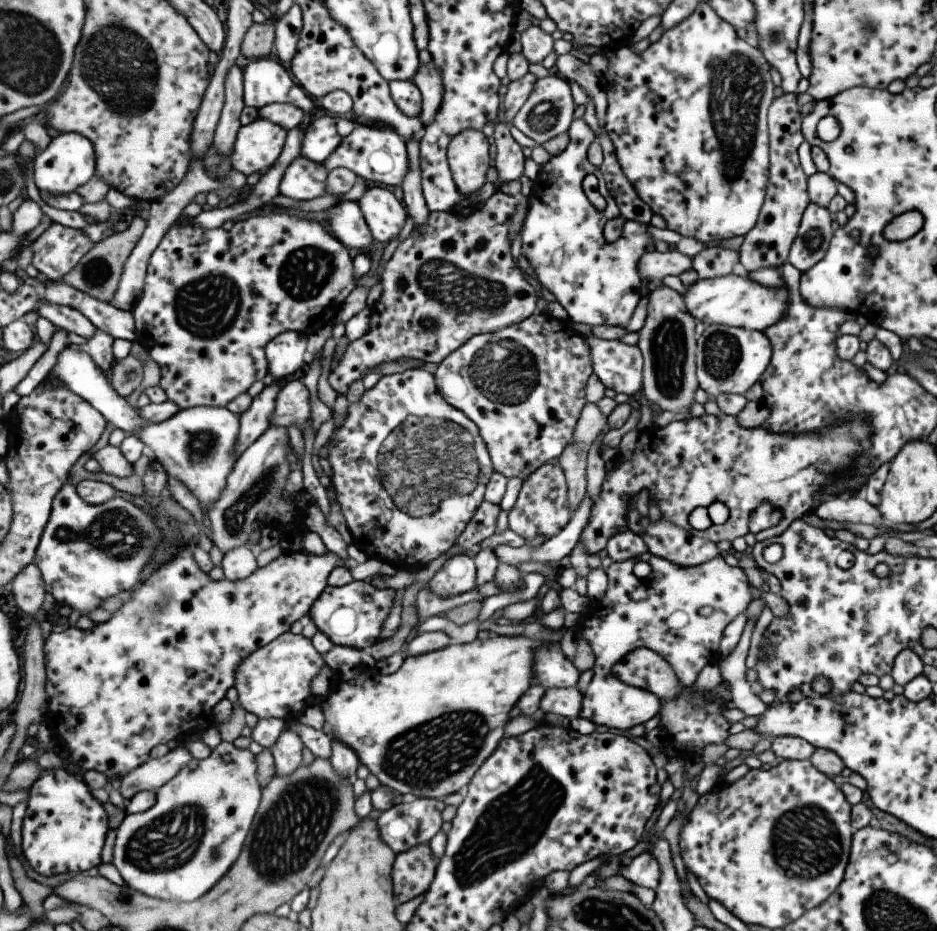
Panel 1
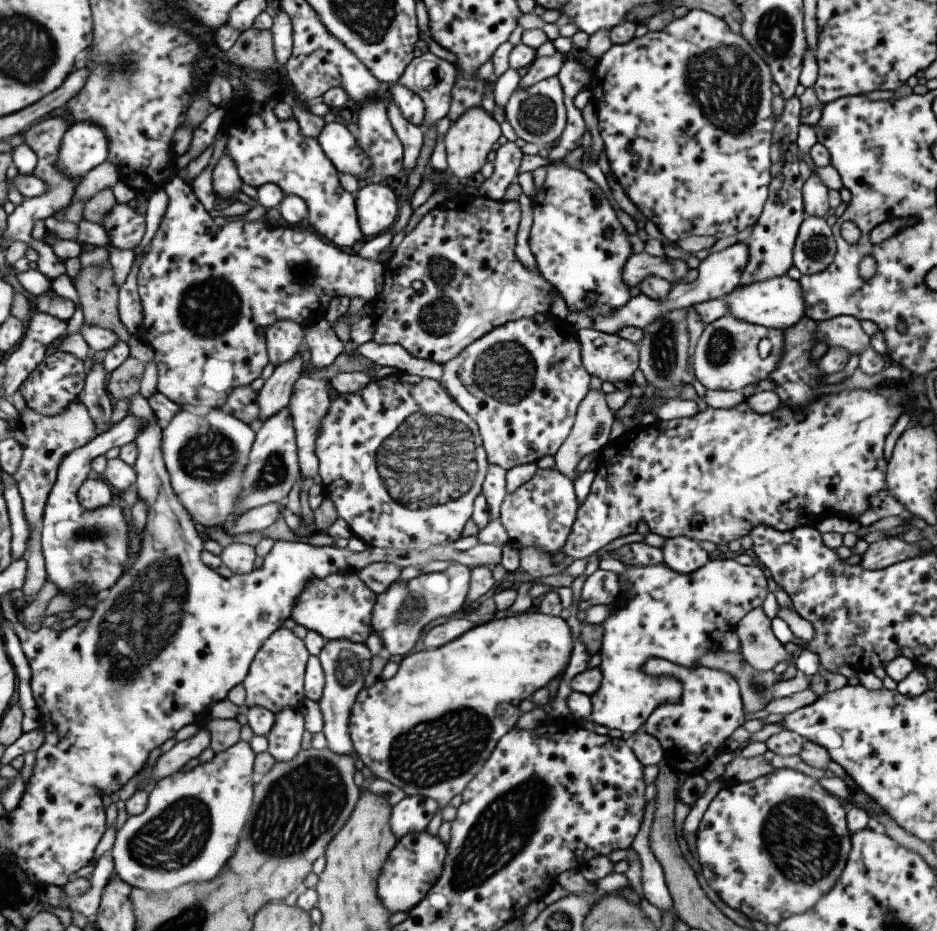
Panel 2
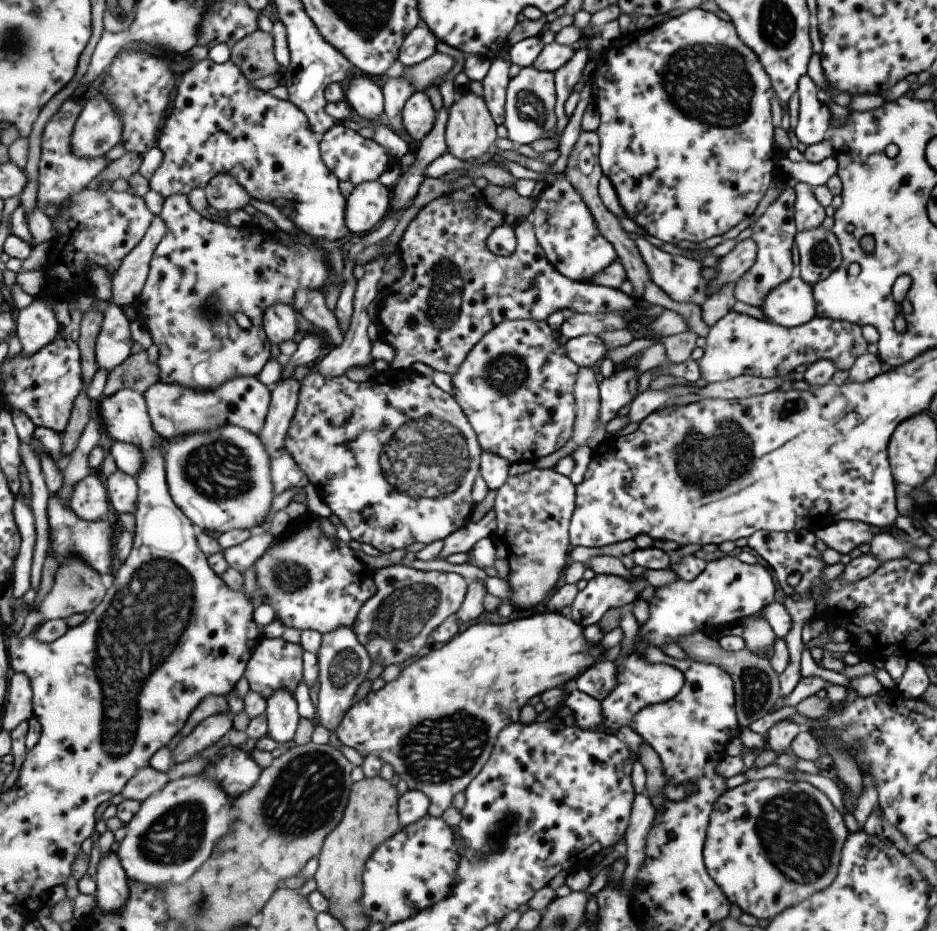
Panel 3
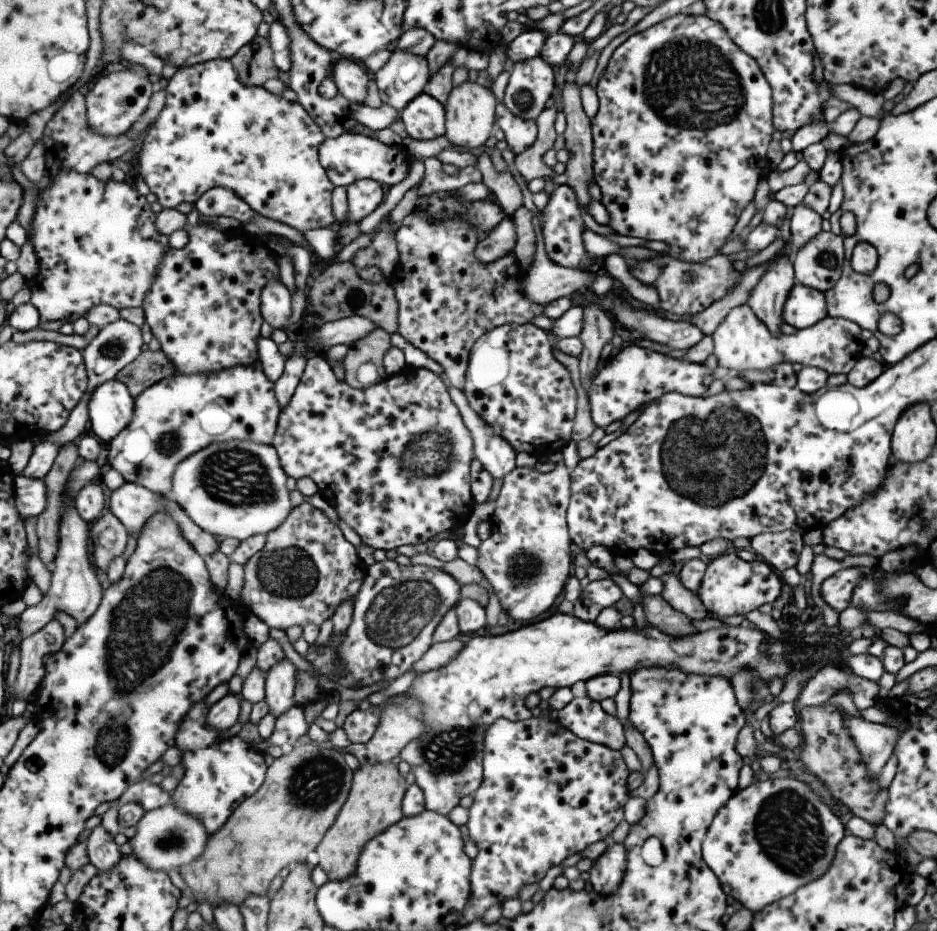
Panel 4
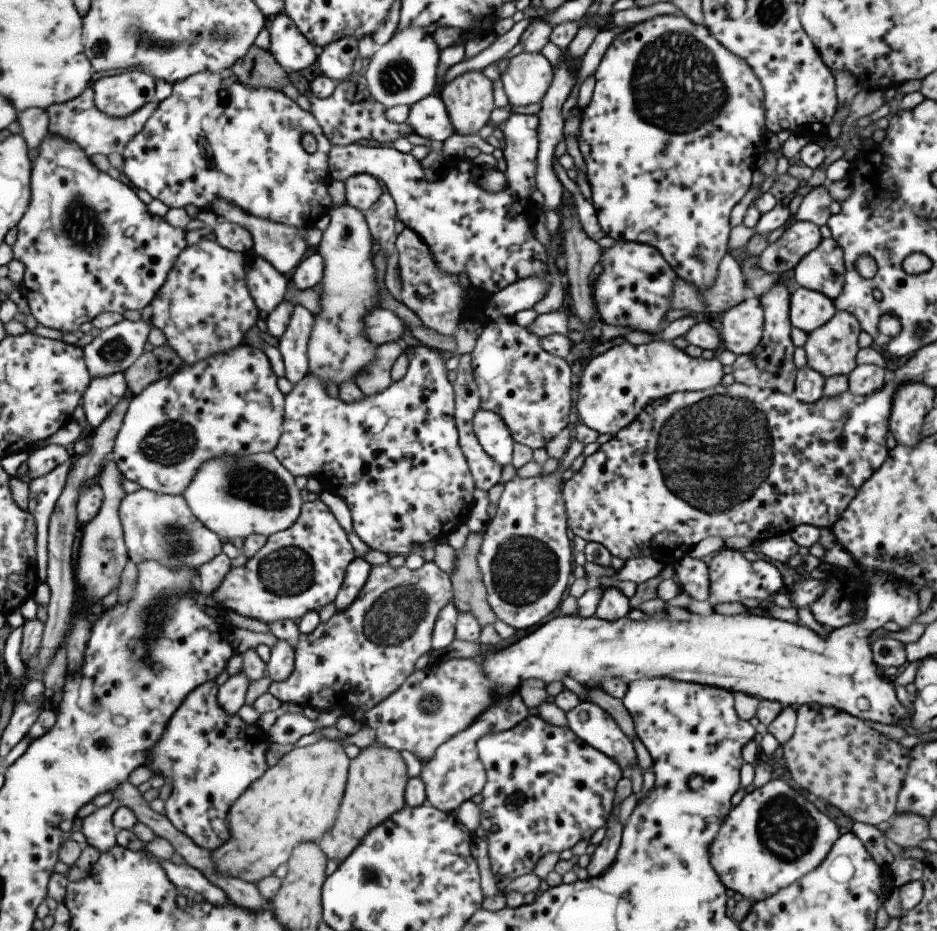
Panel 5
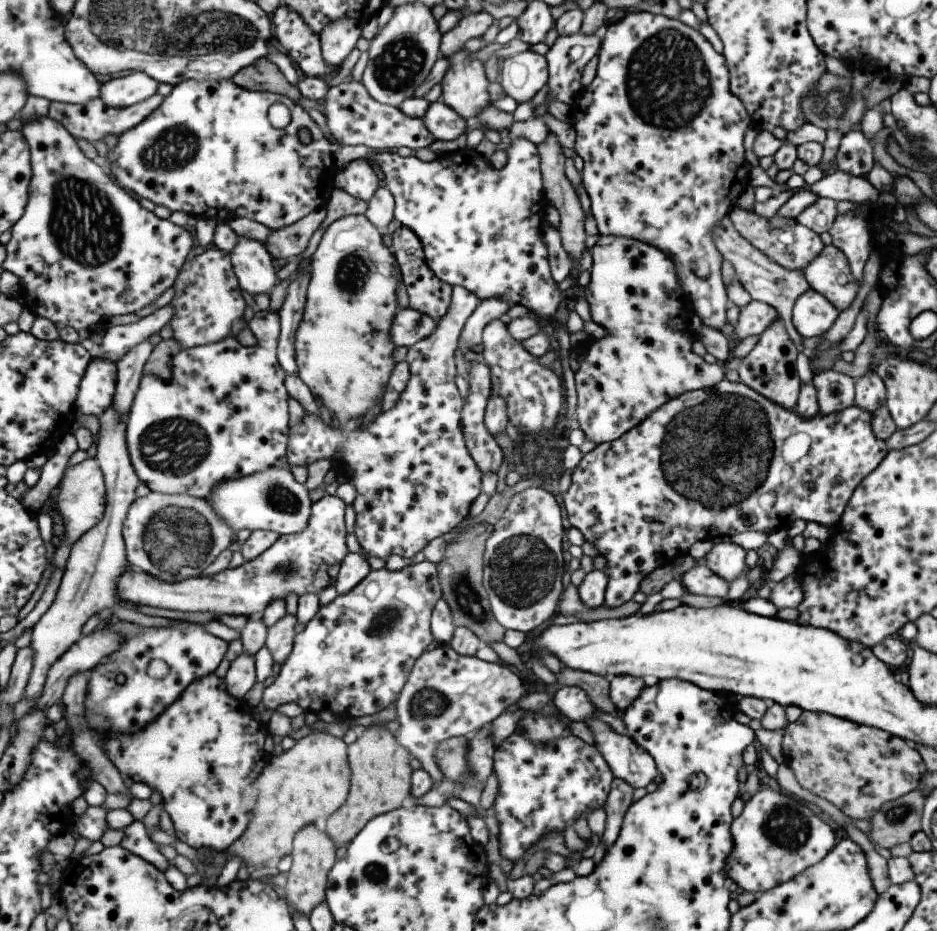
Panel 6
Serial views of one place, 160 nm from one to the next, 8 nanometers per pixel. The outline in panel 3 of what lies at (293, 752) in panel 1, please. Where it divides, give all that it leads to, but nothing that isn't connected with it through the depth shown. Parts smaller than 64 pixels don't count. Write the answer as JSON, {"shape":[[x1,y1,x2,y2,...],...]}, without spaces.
{"shape":[[277,690,271,694,267,708,268,734,280,746,271,751,273,758,279,758,288,750,284,748,285,742,293,741,301,714,294,694,289,690]]}

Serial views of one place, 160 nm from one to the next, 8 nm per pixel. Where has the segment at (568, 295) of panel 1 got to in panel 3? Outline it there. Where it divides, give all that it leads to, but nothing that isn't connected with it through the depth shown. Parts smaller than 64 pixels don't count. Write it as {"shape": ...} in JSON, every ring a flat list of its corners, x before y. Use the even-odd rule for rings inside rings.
{"shape":[[587,49,574,50,573,55,561,68,553,72,554,88,555,88,555,106,553,112,555,112,556,128,551,140,558,141,567,125,569,118,565,114,565,100,569,97,569,94,573,91,575,82,581,78,581,72,589,62],[562,173,555,176,552,183,546,184,539,197,533,198,533,202,535,207,529,215,533,234,543,250,545,260,558,274,571,281,589,283,593,276,617,260,611,242,599,234,590,207,585,206,581,194]]}

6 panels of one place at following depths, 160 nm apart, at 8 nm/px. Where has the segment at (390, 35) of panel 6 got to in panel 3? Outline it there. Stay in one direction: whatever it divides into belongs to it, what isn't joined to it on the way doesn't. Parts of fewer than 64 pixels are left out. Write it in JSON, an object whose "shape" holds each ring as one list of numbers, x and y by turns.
{"shape":[[388,78,382,80,385,96,385,111,388,125,407,143,413,142,411,136,405,132,402,124,402,110,414,94,414,87,407,78]]}

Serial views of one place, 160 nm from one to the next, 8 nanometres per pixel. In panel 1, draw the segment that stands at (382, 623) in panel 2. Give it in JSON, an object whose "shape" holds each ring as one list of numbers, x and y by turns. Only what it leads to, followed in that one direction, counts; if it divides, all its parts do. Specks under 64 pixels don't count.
{"shape":[[463,554,454,555,433,573,426,588,440,599,459,597,476,587,475,577,473,559]]}

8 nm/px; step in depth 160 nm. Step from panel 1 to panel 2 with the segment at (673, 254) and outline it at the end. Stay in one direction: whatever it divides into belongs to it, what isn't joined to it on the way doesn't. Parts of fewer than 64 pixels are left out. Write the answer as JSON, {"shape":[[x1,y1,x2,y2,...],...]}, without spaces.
{"shape":[[631,253,623,263,620,274,623,284,628,288,635,286,643,277,655,275,656,277,673,282,670,263,666,260,669,258,657,258,647,253]]}

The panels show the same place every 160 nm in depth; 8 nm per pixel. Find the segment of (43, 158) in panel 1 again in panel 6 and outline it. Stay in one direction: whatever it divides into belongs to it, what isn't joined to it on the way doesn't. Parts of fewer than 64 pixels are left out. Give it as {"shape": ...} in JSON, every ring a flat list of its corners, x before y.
{"shape":[[133,71,128,76,104,80,101,99,113,108,130,107,157,94,159,83,146,72]]}

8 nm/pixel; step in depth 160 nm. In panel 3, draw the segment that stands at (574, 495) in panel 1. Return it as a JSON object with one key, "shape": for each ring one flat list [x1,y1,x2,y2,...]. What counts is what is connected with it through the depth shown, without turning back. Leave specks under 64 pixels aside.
{"shape":[[579,368,577,376,575,376,574,395,574,420,569,440,559,448,556,452,541,458,536,462,538,469,552,469,563,457,571,456,571,452,578,447,585,446,587,441,593,436,595,428,599,426,599,392,597,380,595,380,595,369]]}

